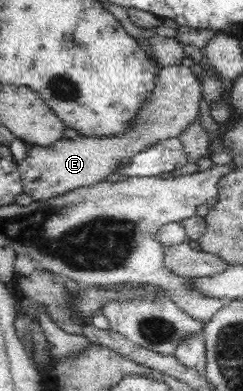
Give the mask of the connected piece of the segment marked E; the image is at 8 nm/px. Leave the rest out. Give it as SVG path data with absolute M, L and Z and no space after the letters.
M183 64L160 68L153 94L141 107L139 116L132 120L127 132L105 138L78 135L75 139L57 140L49 147L29 146L26 157L17 164L23 192L32 196L34 201L43 201L84 185L98 184L108 175L118 172L130 157L154 143L177 137L199 116L203 94L196 70Z

